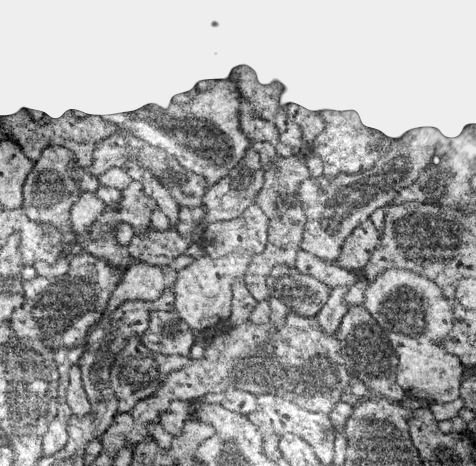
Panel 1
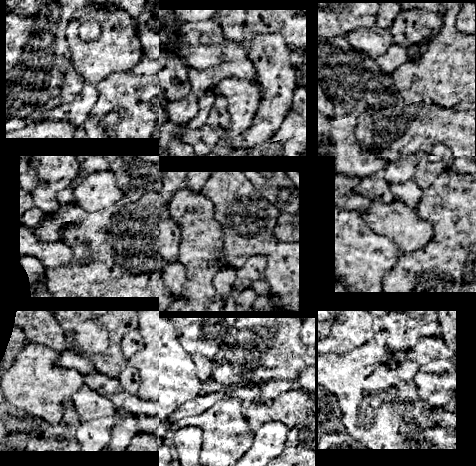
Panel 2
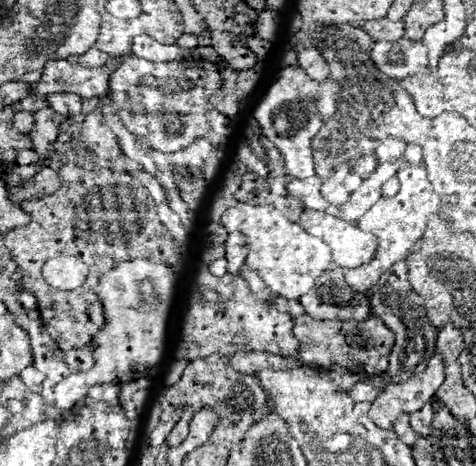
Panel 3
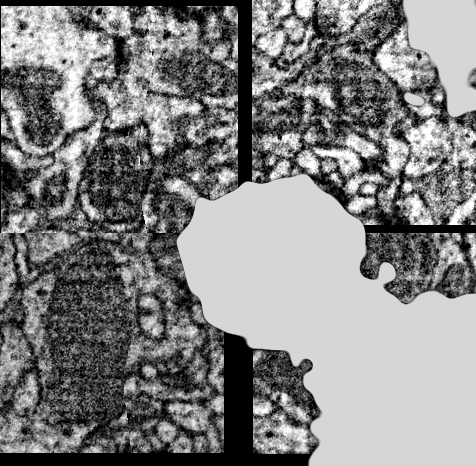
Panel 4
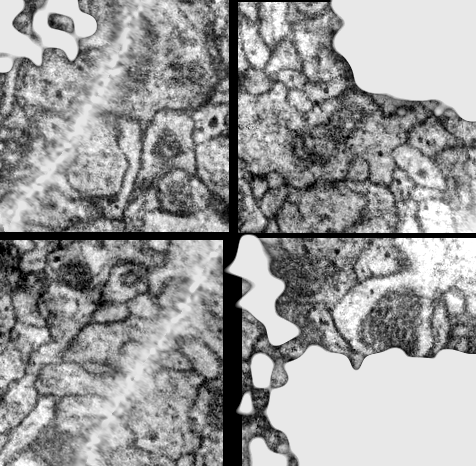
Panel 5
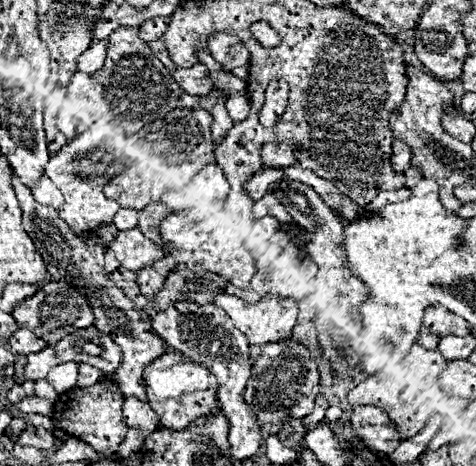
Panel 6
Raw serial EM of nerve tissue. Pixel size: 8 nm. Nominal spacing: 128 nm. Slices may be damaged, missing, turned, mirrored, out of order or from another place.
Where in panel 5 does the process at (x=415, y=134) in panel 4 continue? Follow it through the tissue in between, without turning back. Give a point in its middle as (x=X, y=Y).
(x=24, y=299)

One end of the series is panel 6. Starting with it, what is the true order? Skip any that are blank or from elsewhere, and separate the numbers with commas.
6, 4, 5, 1, 3, 2

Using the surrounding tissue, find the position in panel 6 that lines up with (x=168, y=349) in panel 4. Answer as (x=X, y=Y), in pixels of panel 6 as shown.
(x=263, y=125)

